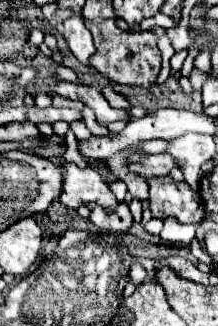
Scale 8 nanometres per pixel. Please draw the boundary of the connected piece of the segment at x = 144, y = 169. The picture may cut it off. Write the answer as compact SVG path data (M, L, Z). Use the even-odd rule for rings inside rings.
M160 153L160 155L146 155L138 163L130 163L128 169L148 179L148 177L158 177L158 175L168 175L174 167L176 167L174 157L170 157L168 153Z

